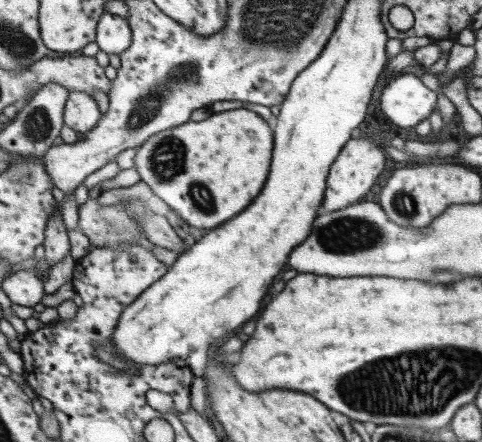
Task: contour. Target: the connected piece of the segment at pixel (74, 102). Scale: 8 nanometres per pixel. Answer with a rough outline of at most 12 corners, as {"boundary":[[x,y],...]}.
{"boundary":[[71,92],[65,124],[80,134],[102,118],[98,102],[86,92]]}

